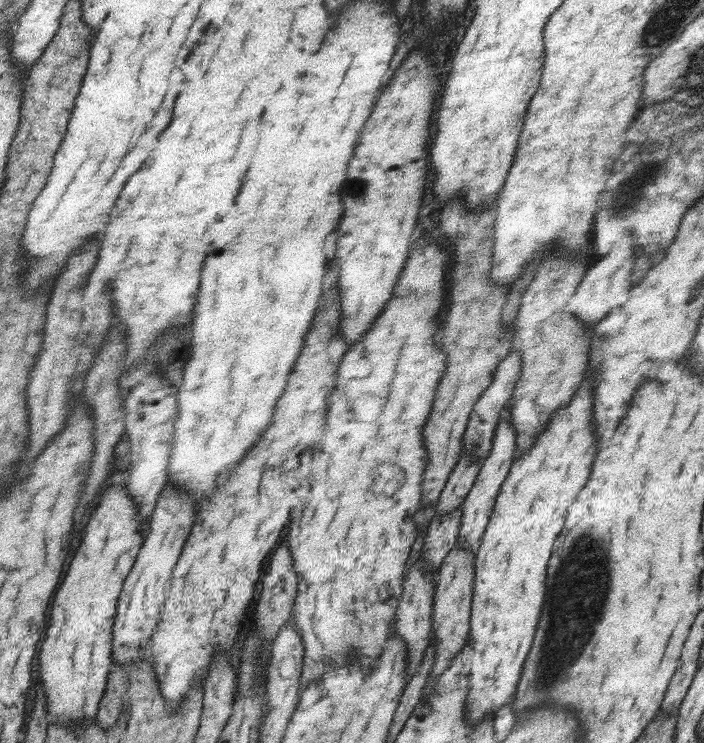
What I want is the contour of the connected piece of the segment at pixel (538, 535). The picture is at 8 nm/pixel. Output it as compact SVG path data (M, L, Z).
M584 378L583 386L571 402L551 414L545 431L532 443L532 448L512 464L507 481L495 499L482 542L474 550L476 575L470 628L474 659L467 700L468 724L480 724L488 715L494 718L494 712L515 696L543 612L544 582L552 544L564 528L568 506L588 482L594 454L592 384Z

